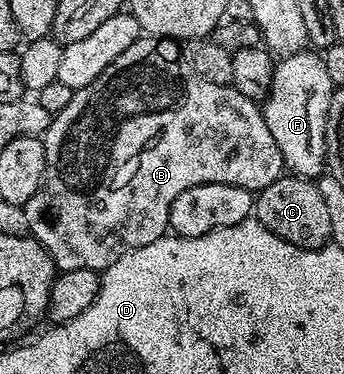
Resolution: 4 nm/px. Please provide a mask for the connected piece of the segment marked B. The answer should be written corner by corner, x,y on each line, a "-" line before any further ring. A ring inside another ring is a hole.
143,35
95,83
87,83
87,87
74,92
71,103
63,107
63,111
52,114
49,128
43,134
45,142
45,154
47,163
45,164
45,178
35,191
32,199
23,206
29,224
28,236
35,238
47,251
47,255
52,259
54,266
58,270
66,269
95,269
104,271
111,267
123,255
135,251
139,247
147,247
147,243
155,243
155,239
166,236
169,229
169,212
171,203
175,203
175,198
183,195
187,187
199,187
207,183
223,183
224,185
234,185
260,191
267,188
275,179
283,176
285,160
271,135
271,131
265,122
265,114
259,108
258,102
247,99
233,85
220,85
219,83
207,83
191,68
185,60
182,46
178,42
167,37
150,37

